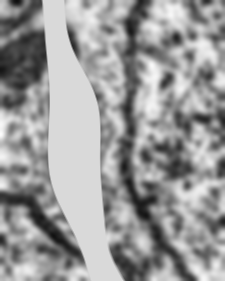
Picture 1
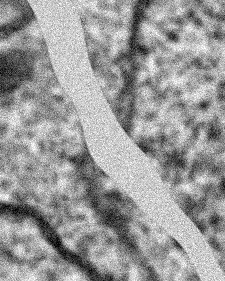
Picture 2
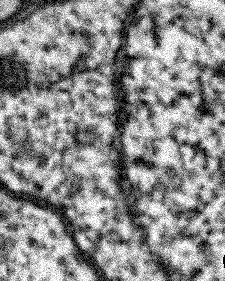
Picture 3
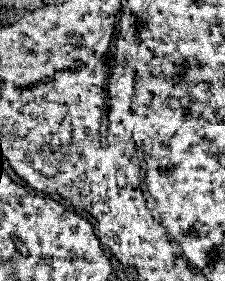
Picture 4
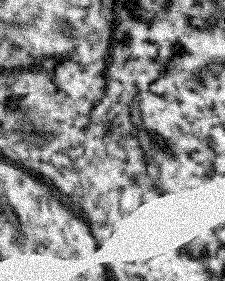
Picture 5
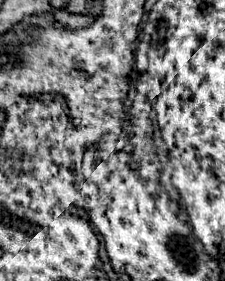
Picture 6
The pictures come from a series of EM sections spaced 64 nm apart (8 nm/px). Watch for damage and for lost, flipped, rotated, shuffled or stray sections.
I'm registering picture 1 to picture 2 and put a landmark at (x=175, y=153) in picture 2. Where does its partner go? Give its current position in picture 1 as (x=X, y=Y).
(x=181, y=162)

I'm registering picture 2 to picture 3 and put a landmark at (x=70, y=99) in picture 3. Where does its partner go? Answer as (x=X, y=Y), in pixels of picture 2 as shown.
(x=63, y=110)

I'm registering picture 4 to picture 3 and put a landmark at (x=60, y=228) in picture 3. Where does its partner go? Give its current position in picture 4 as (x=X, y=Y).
(x=84, y=225)

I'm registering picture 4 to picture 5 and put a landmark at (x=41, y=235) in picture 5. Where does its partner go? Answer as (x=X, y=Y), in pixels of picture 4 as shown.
(x=51, y=252)

